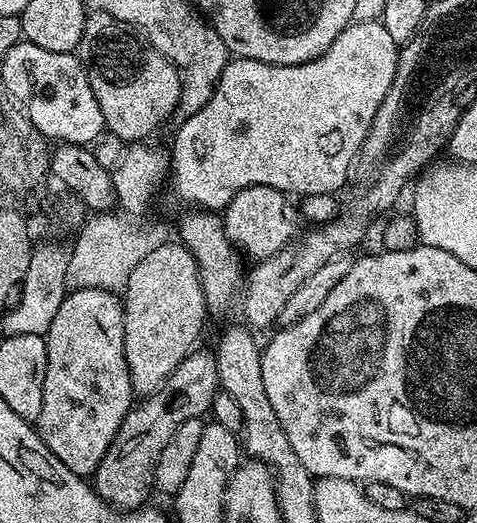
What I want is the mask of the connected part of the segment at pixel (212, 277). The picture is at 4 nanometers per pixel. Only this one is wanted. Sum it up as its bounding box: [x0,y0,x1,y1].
[179,211,242,314]

